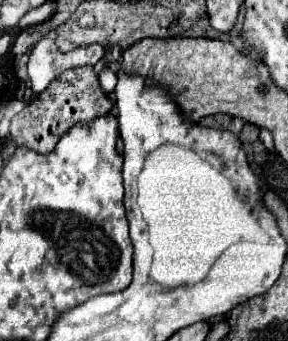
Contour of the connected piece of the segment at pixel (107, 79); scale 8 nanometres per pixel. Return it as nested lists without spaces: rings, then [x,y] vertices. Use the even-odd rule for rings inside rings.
[[[102,70],[100,72],[100,86],[104,88],[104,92],[112,92],[116,86],[116,74],[112,70]]]

